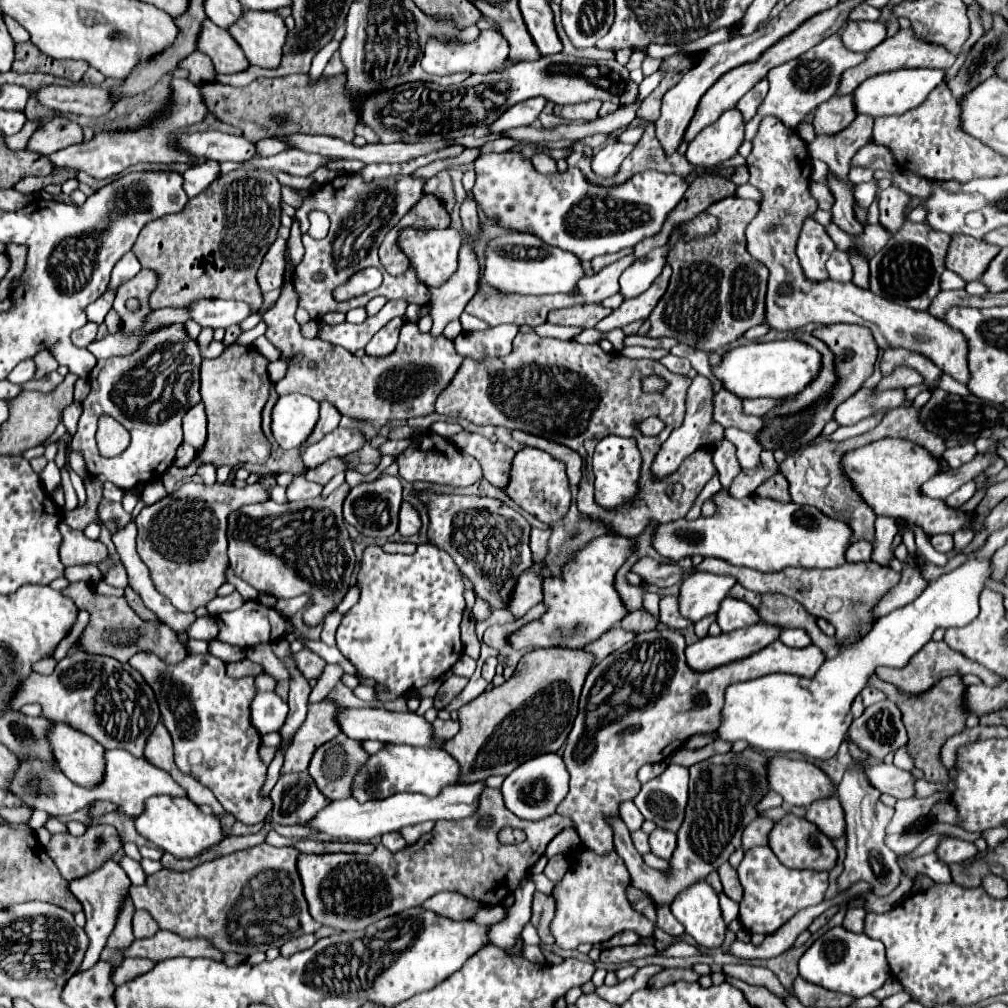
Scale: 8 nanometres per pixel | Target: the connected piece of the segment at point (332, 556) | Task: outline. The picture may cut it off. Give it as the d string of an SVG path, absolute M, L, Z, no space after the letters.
M348 483L340 485L328 497L314 497L312 501L296 501L296 503L276 503L272 499L256 505L246 505L240 511L232 513L228 519L228 557L230 567L250 583L260 593L270 593L278 599L290 599L298 595L308 595L310 605L304 609L304 623L314 627L324 621L328 613L332 613L348 589L352 587L354 567L356 567L356 553L352 547L352 539L348 535L344 517L342 517L342 503L352 489Z

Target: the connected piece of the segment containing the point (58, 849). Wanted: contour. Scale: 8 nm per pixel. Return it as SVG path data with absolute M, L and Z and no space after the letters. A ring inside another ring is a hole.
M94 823L94 825L88 825L88 829L82 837L72 837L70 833L60 833L60 835L54 833L44 849L54 859L56 867L62 873L62 877L68 879L68 881L74 881L74 879L86 877L88 873L100 869L100 865L104 865L104 861L108 861L120 847L122 847L122 839L120 839L118 831L112 825ZM98 837L104 839L102 845L98 845Z

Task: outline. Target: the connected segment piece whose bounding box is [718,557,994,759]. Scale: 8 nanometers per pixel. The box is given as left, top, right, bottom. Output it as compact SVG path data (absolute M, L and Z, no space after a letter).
M974 557L956 567L950 573L940 575L938 579L930 581L928 587L922 591L922 595L912 601L912 605L906 605L904 609L892 611L888 617L878 619L872 629L858 641L856 645L842 649L832 659L826 659L824 665L820 667L820 673L816 677L796 677L796 675L786 675L786 673L772 673L764 675L752 681L744 683L734 683L726 689L726 703L722 709L722 725L718 729L720 739L734 743L738 739L748 741L750 747L756 747L760 751L774 751L774 753L802 753L810 759L830 759L836 755L840 743L846 739L848 727L852 723L852 713L850 705L856 699L856 695L868 685L870 677L876 673L878 667L892 667L900 669L908 665L910 657L918 653L930 639L936 629L950 629L950 627L964 627L968 625L976 615L978 615L978 597L990 579L994 567L992 567L992 557Z

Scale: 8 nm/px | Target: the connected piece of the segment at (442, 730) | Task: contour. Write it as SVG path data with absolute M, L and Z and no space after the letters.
M440 719L432 721L432 733L436 733L436 737L444 737L444 741L452 739L458 731L460 731L458 721L452 721L452 719L450 721L440 721Z

